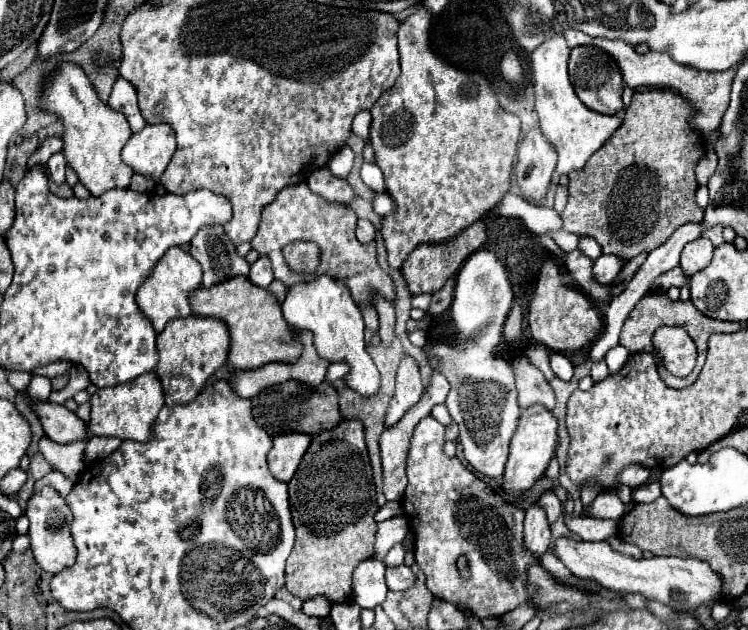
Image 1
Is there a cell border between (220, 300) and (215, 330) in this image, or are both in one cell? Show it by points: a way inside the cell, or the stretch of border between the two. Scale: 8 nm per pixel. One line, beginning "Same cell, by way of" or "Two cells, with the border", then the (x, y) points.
Two cells, with the border (192, 315), (217, 318), (226, 324), (230, 335), (227, 363)

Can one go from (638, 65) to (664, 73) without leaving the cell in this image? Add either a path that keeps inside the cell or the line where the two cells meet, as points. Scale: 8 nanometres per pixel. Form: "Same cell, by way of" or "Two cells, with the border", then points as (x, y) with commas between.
Same cell, by way of (650, 73)

